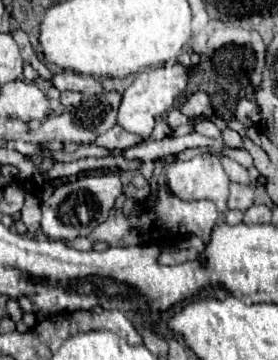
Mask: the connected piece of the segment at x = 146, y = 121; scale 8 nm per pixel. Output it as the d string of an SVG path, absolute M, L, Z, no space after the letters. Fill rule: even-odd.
M180 63L148 69L144 73L136 75L134 83L122 95L122 103L118 109L118 125L130 133L136 133L140 137L148 137L154 129L156 117L160 117L162 113L172 109L174 99L186 89L186 83L188 83L188 69Z

